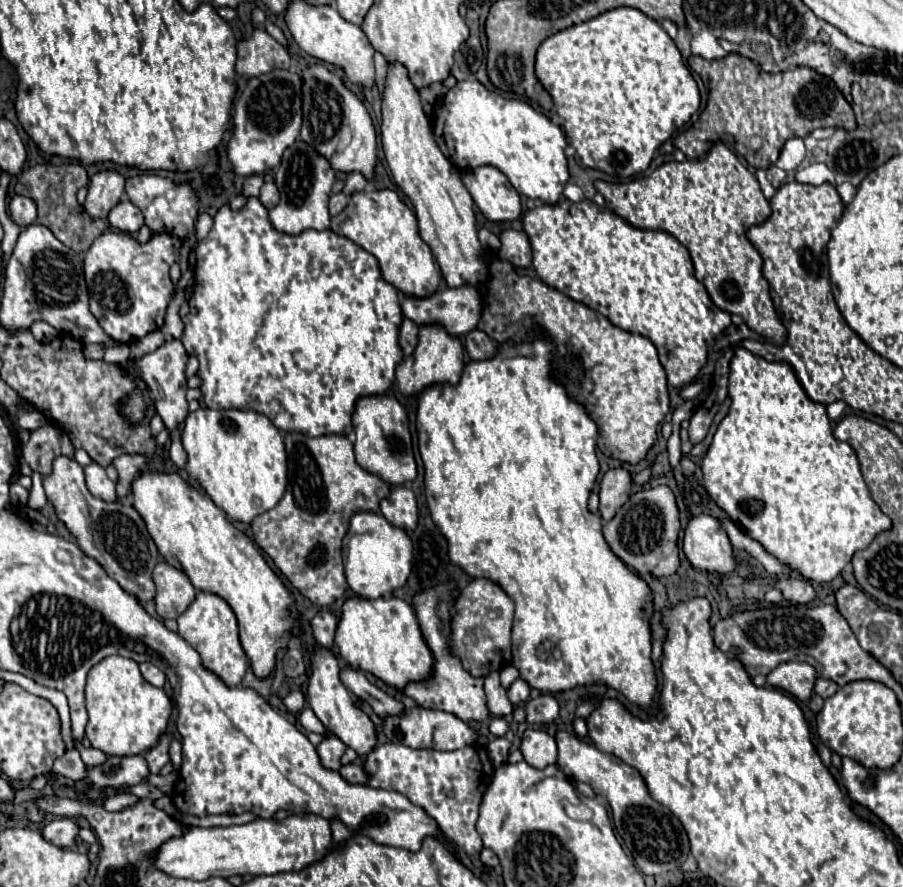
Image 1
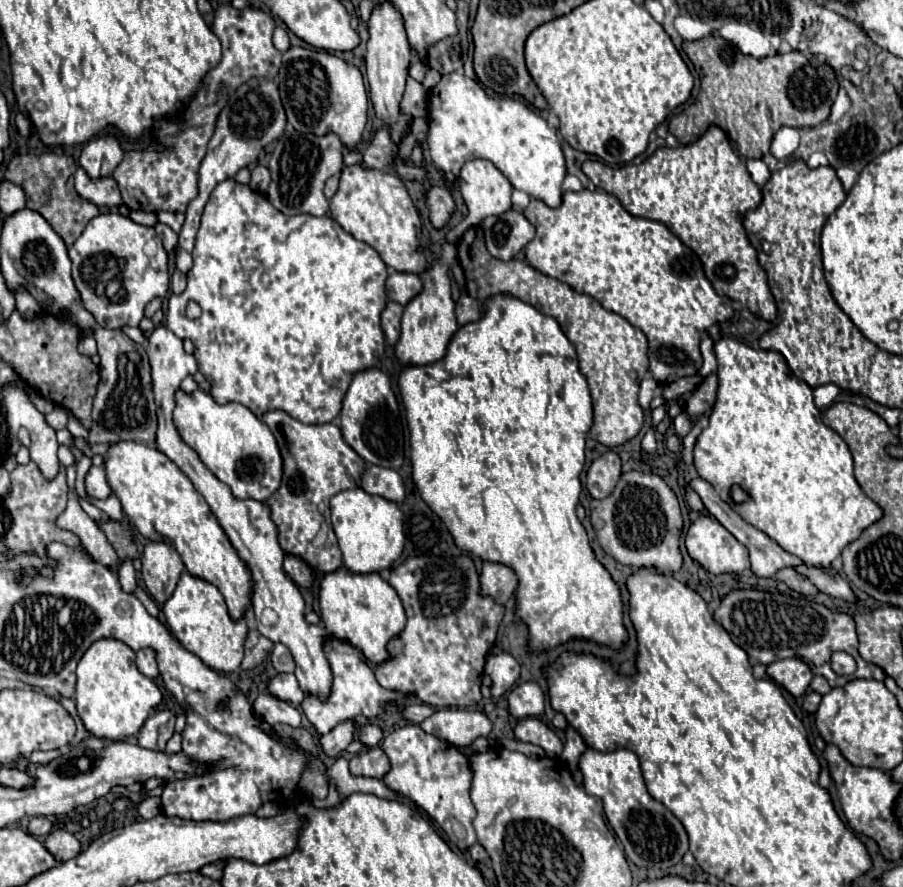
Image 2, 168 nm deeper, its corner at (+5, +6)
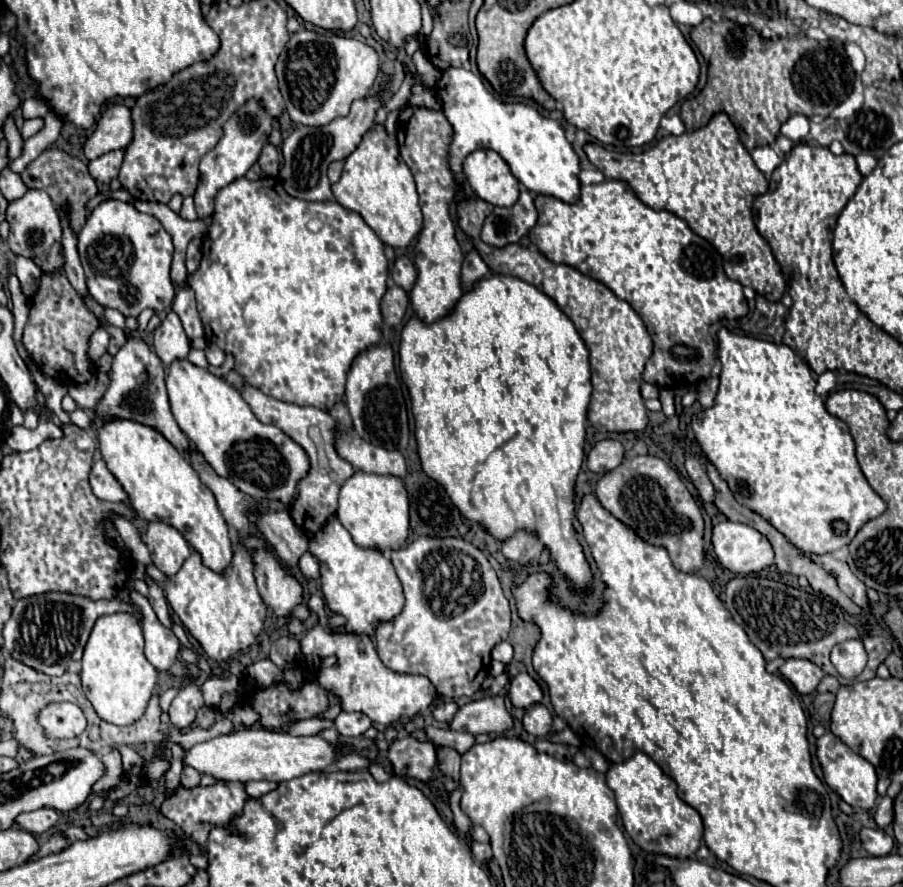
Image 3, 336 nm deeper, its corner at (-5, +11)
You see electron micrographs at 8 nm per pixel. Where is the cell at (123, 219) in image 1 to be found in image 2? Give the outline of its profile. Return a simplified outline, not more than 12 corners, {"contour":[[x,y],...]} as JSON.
{"contour":[[78,167],[74,187],[98,207],[118,207],[120,191],[112,177],[90,179]]}

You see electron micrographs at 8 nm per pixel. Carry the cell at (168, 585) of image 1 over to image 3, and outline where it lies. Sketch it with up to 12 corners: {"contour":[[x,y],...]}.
{"contour":[[150,522],[144,544],[164,576],[190,556],[184,536],[166,522]]}

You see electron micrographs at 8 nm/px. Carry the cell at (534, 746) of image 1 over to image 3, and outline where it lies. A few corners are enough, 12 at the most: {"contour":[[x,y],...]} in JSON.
{"contour":[[542,704],[528,708],[522,722],[532,736],[552,730],[552,714]]}

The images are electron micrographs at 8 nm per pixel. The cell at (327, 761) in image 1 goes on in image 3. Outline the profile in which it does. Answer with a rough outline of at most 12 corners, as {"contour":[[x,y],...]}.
{"contour":[[340,712],[334,726],[342,736],[362,736],[372,720],[362,712]]}

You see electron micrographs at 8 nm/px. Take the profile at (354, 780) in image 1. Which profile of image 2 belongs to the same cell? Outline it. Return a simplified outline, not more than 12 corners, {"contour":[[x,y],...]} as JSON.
{"contour":[[370,747],[350,761],[350,773],[382,779],[390,771],[388,755]]}

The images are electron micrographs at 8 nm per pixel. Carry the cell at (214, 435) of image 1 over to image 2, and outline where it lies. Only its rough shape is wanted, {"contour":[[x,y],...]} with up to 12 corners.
{"contour":[[202,389],[174,393],[182,441],[234,497],[266,501],[282,455],[268,425]]}

